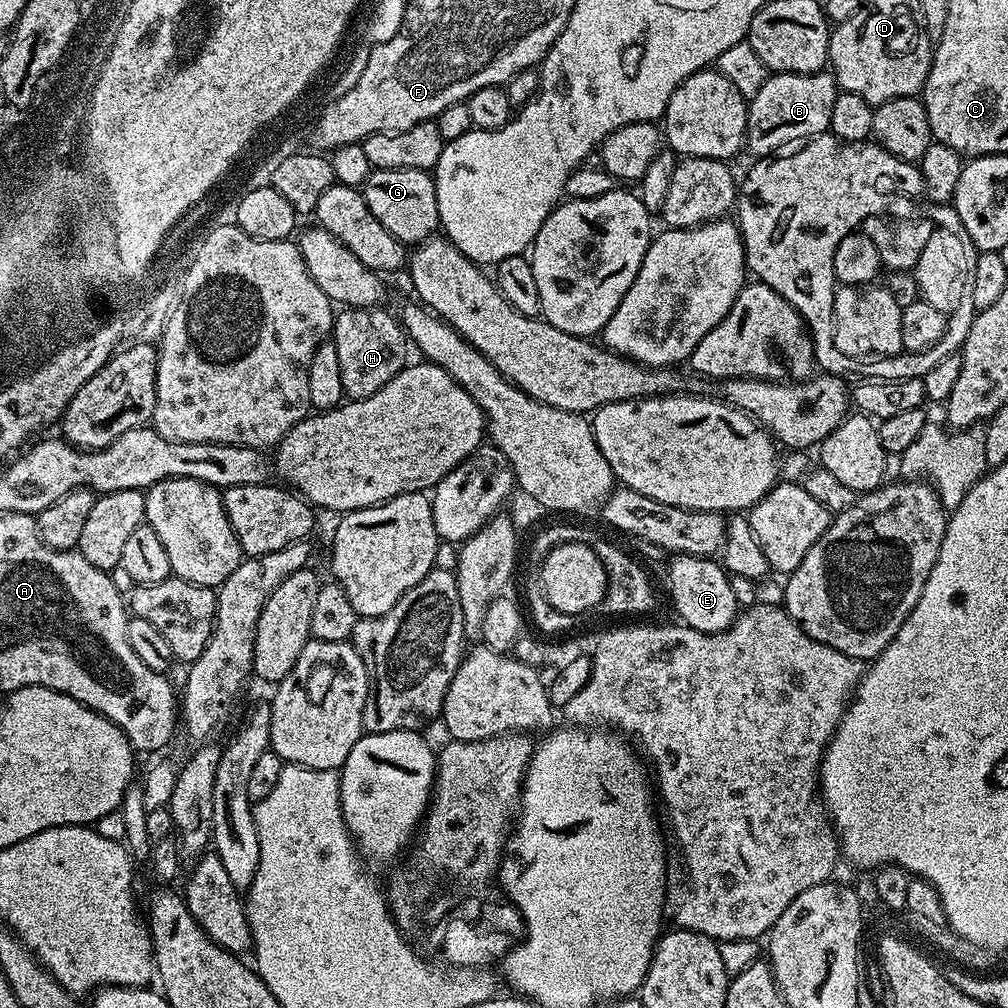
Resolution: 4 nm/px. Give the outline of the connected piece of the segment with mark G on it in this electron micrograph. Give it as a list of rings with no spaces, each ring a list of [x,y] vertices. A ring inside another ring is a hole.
[[[377,168],[364,179],[362,191],[370,214],[405,246],[421,244],[440,228],[436,182],[428,172],[413,168]]]

